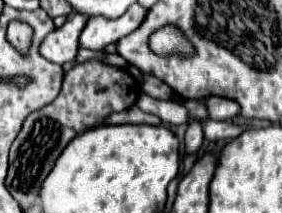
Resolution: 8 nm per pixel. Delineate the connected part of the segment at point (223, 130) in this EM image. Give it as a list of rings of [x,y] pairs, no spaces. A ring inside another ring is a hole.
[[[207,119],[207,123],[203,123],[203,131],[207,139],[219,141],[219,139],[235,139],[241,133],[245,133],[249,127],[237,125],[237,123],[228,123],[227,121],[213,121]]]

